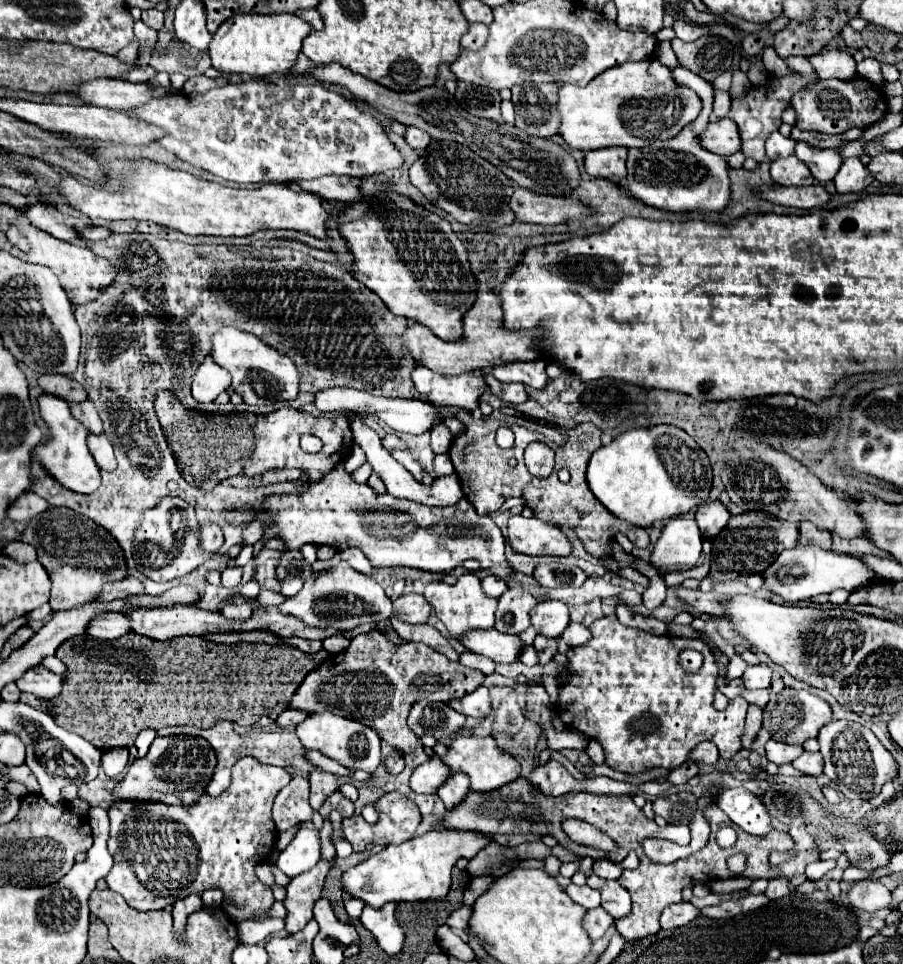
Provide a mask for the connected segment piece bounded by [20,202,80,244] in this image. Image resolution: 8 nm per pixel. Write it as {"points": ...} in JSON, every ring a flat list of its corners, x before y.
{"points":[[38,202,38,204,30,204,30,206,20,208,20,212,30,220,30,224,34,224,36,228,52,234,54,238,80,244,76,230,64,224,62,214,60,214,52,204,42,204,42,202]]}

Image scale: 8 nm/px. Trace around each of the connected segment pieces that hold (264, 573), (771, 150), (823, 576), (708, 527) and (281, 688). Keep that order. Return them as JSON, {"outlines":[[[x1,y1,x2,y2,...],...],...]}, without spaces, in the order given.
{"outlines":[[[260,550,254,560,256,560,256,568,254,568,254,578,260,582,262,588,280,590,280,584,276,580,276,560,280,558,280,552,274,550]],[[772,132,772,134,768,136,768,140,766,140,766,156,768,156,770,160,790,156,794,144,796,144,796,142,794,142,792,138,782,136,780,132]],[[796,546,792,550,782,550,776,562,772,562,764,572,762,572,764,584,770,592,780,596,786,602,800,602,800,600,810,600,818,594,830,594,836,588,844,588,848,592,870,584,878,576,868,570,858,558,848,556,848,554,836,554,822,550,818,546]],[[720,500,704,502,696,512,696,522,706,540,714,540,718,532,728,524,728,520,730,520,730,512]],[[130,632,128,636,122,636,114,642,102,642,88,634,74,636,58,648,56,656,68,666,62,694,56,700,38,700,34,696,22,694,20,702,32,704,40,710,46,708,48,714,52,714,62,728,86,738,100,750,110,750,118,746,130,748,142,728,212,728,222,720,232,720,240,726,250,726,262,716,270,716,276,720,276,716,286,710,290,696,296,692,304,676,312,672,312,668,318,668,328,658,328,652,320,650,310,656,284,644,270,646,264,642,238,642,232,646,206,642,200,636,180,636,170,642,158,642,148,636]]]}

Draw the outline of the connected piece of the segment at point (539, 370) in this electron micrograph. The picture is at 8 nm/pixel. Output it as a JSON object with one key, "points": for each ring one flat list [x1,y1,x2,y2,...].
{"points":[[538,358,532,362,508,362,492,368,492,374,500,382,520,382,530,388,544,388,548,384,548,376,544,372,546,360]]}

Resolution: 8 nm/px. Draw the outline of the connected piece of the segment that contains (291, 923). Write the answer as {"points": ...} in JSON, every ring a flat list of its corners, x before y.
{"points":[[320,860,312,870,292,878,290,884,286,886,288,894,286,894,284,906,288,910,288,916,286,916,288,934,300,932,314,918,312,908,322,894,324,878,330,868,332,868,332,860]]}

